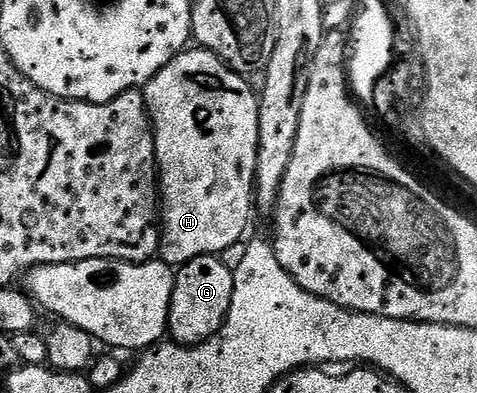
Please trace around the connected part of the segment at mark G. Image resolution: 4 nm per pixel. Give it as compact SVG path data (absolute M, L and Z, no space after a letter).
M215 255L198 257L175 272L176 284L170 301L167 329L167 334L175 342L185 347L194 347L220 332L228 320L230 301L234 297L232 273L223 258Z

